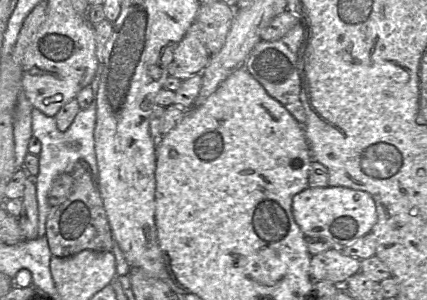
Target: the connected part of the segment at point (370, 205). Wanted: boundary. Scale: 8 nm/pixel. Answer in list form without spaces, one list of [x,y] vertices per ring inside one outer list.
[[[343,186],[308,187],[292,198],[292,214],[305,237],[325,238],[333,247],[344,247],[369,234],[377,221],[374,199],[365,191]]]

